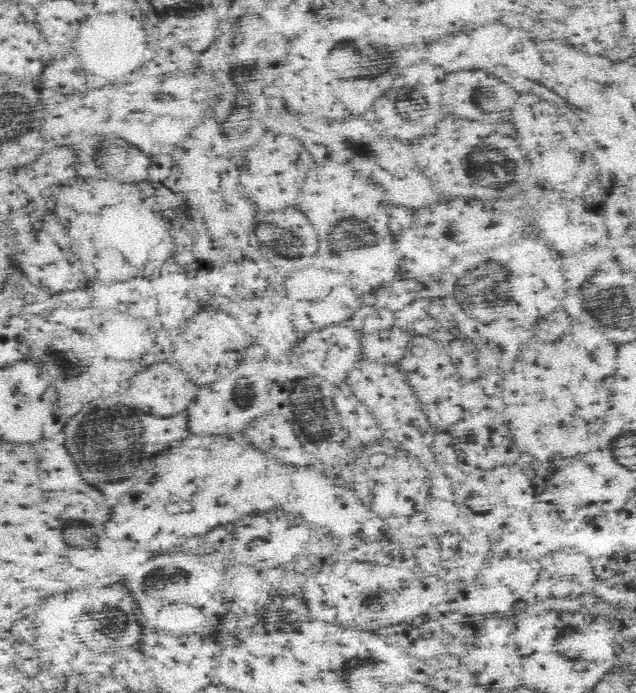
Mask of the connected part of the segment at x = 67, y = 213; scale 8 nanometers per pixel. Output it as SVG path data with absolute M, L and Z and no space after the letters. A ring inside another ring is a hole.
M86 179L62 184L54 193L54 214L60 222L60 226L70 234L72 252L78 256L78 260L84 264L88 272L88 280L112 280L130 281L142 278L153 270L164 266L174 258L174 242L168 234L168 224L164 214L160 214L160 206L156 204L156 187L148 181L137 183L121 183L111 179Z

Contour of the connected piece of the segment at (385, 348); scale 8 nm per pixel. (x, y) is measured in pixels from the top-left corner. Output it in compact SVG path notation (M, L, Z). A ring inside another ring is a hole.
M396 327L372 332L364 336L364 356L378 362L396 362L406 350L406 342L412 338L412 332Z

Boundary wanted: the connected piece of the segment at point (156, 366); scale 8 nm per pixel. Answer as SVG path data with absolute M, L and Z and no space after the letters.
M168 361L149 364L135 376L127 395L134 404L148 408L154 414L174 416L180 414L194 398L196 384L186 376Z

